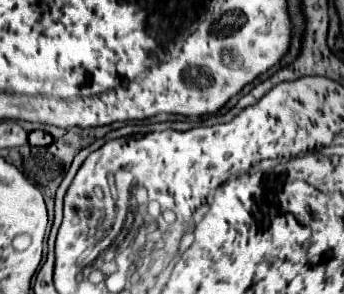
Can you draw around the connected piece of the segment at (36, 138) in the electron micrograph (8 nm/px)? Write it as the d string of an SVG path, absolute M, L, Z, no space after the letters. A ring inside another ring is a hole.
M31 131L29 133L29 143L35 145L35 147L47 147L53 143L53 137L45 131Z

